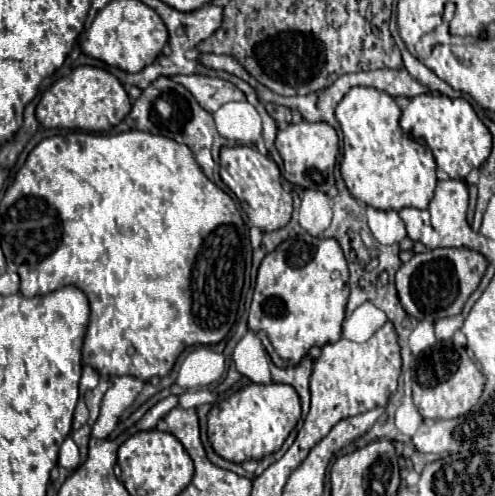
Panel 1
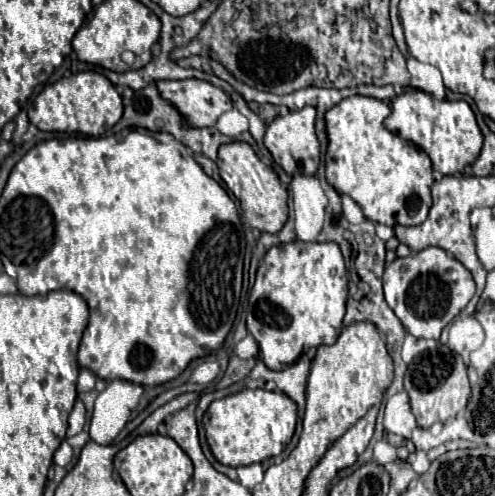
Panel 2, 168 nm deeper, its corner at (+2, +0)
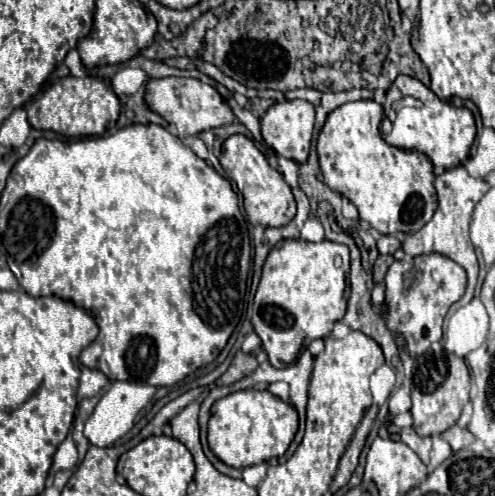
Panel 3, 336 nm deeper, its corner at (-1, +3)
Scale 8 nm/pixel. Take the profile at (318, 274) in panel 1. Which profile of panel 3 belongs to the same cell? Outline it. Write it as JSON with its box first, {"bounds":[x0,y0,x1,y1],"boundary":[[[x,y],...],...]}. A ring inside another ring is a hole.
{"bounds":[252,240,348,368],"boundary":[[[280,240],[268,254],[266,264],[262,268],[262,280],[258,284],[254,296],[254,312],[252,312],[252,326],[262,340],[264,350],[268,352],[270,364],[274,368],[286,368],[296,356],[308,348],[308,344],[316,338],[324,338],[334,322],[342,320],[346,314],[346,258],[348,246],[338,244],[332,240],[322,240],[318,244],[306,240]]]}

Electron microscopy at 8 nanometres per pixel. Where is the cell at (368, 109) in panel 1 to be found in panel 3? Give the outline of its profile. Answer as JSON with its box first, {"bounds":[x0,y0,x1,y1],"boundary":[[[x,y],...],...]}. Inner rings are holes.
{"bounds":[316,100,436,234],"boundary":[[[356,100],[346,102],[336,112],[330,112],[316,144],[320,170],[324,176],[324,184],[332,190],[346,196],[356,208],[362,222],[368,222],[370,228],[380,234],[396,234],[396,232],[416,232],[420,230],[436,212],[436,188],[434,188],[434,172],[432,162],[422,152],[406,152],[386,144],[380,136],[380,122],[384,118],[384,110],[374,100]]]}

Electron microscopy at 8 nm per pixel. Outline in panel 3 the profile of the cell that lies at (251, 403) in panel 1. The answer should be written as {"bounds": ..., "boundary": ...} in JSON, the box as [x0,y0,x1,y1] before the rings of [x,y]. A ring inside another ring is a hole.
{"bounds":[208,390,298,468],"boundary":[[[240,390],[212,404],[208,422],[208,446],[216,458],[234,468],[246,468],[282,456],[298,430],[298,414],[292,404],[272,396],[268,390]]]}

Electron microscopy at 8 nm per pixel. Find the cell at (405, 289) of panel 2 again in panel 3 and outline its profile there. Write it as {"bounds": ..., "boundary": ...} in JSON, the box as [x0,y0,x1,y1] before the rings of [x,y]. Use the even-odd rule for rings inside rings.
{"bounds":[380,254,466,358],"boundary":[[[428,254],[428,256],[416,256],[416,258],[404,258],[396,260],[386,274],[386,298],[384,306],[386,310],[380,312],[384,318],[388,330],[396,338],[398,334],[404,338],[406,346],[404,350],[416,358],[424,354],[430,344],[438,342],[442,338],[442,320],[448,312],[448,308],[460,300],[464,294],[466,284],[466,272],[452,260],[440,254]]]}

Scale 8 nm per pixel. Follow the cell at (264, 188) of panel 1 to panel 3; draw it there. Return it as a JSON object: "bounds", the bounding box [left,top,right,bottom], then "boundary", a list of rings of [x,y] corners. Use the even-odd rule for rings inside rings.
{"bounds":[220,134,296,228],"boundary":[[[234,134],[226,138],[222,146],[222,154],[220,154],[220,164],[230,176],[230,180],[236,182],[240,194],[244,196],[244,210],[250,224],[254,226],[260,224],[264,228],[268,226],[280,228],[294,218],[296,202],[294,202],[290,186],[284,182],[282,174],[268,164],[264,154],[252,144],[252,140],[248,140],[242,134]]]}

